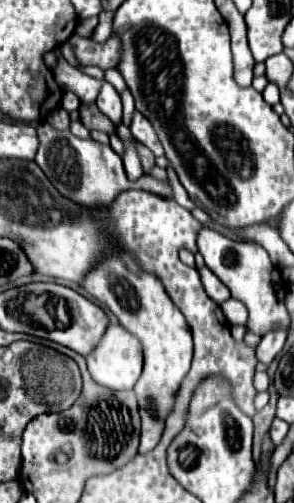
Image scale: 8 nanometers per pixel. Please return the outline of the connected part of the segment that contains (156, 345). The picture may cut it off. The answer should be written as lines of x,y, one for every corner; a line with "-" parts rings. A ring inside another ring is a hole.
124,252
112,254
104,262
100,262
100,266
96,266
96,270
92,270
84,280
84,288
94,298
104,302
112,310
112,314
120,320
120,324
130,334
134,334
142,344
144,370
134,386
134,394
140,406
140,420
142,420
140,452
148,452
160,442
164,432
164,422
172,412
178,388
190,370
190,360
192,360
190,328
182,312
168,298
162,282
158,282
158,278
154,278
152,274
146,274

